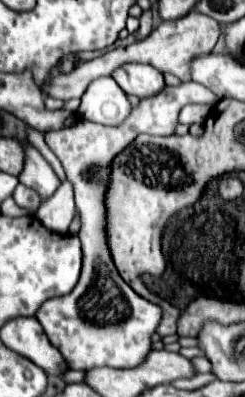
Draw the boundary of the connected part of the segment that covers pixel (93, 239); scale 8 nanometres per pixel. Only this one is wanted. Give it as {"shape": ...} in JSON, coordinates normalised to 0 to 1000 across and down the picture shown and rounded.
{"shape":[[[743,207],[735,217],[678,217],[661,227],[661,237],[629,237],[629,247],[580,247],[563,267],[539,272],[531,292],[482,312],[482,317],[416,317],[416,312],[384,312],[367,302],[310,302],[286,322],[261,327],[229,327],[229,332],[188,332],[188,363],[204,368],[204,378],[237,393],[237,403],[261,418],[269,448],[294,458],[302,469],[302,504],[310,504],[310,529],[335,544],[335,574],[327,574],[327,610],[335,610],[335,635],[343,635],[343,660],[335,660],[335,695],[318,720],[269,741],[269,746],[229,746],[188,756],[155,786],[147,801],[171,816],[196,856],[245,882],[245,892],[261,897],[269,917],[286,922],[286,932],[367,932],[392,922],[449,922],[449,927],[539,927],[563,922],[596,892],[612,887],[612,846],[637,836],[637,821],[653,811],[653,791],[661,781],[588,756],[580,746],[563,746],[482,690],[482,680],[465,680],[465,660],[433,630],[433,589],[424,589],[424,479],[441,469],[441,438],[449,438],[449,408],[465,398],[465,388],[498,383],[563,338],[596,332],[620,343],[694,343],[727,312],[727,282],[743,277],[743,267],[759,262],[857,262],[865,247],[865,267],[890,257],[890,242],[873,232],[857,232],[841,217],[800,212],[800,207]]]}

